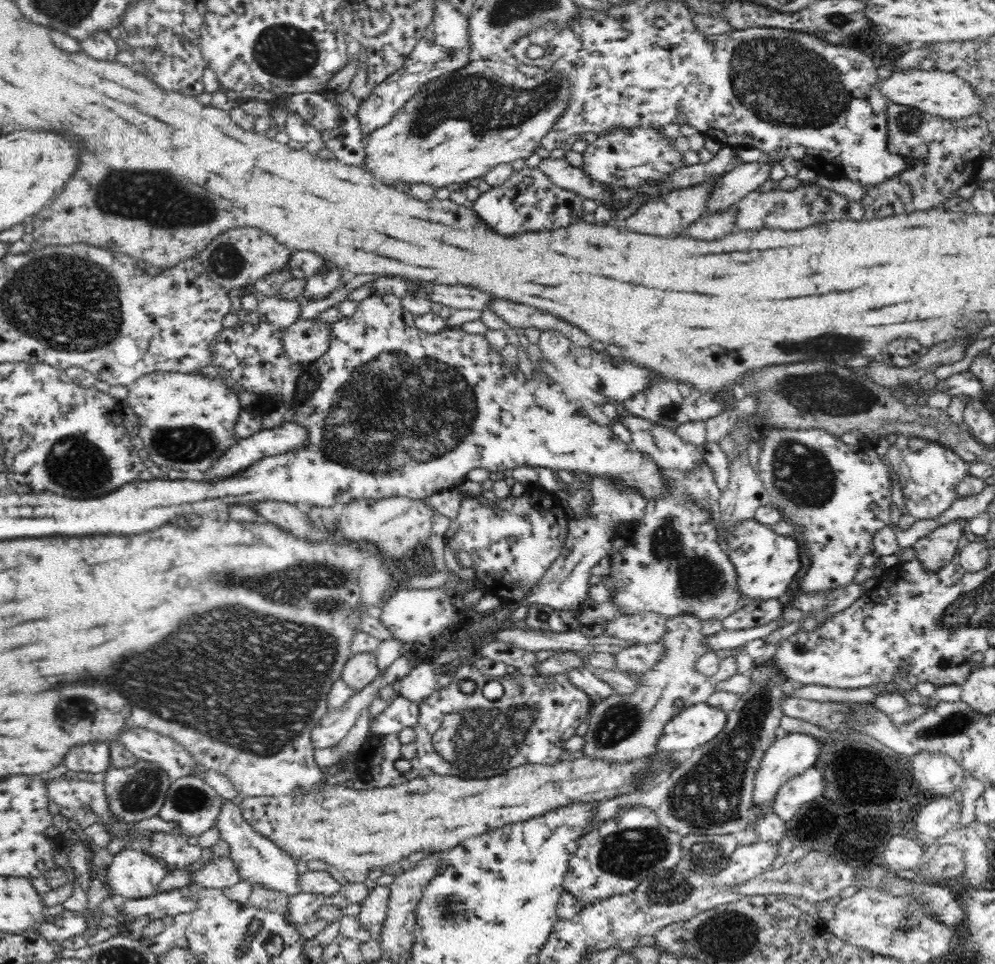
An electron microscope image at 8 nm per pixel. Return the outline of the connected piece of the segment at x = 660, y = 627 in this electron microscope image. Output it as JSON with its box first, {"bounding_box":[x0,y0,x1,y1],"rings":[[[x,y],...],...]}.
{"bounding_box":[603,612,666,645],"rings":[[[654,612],[620,615],[604,624],[603,633],[630,644],[649,645],[661,642],[666,621]]]}

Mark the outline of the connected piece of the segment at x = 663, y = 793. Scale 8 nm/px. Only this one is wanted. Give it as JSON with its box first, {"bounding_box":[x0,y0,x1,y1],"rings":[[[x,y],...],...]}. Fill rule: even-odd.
{"bounding_box":[591,659,791,837],"rings":[[[771,659],[764,662],[756,660],[752,671],[750,671],[750,688],[748,688],[748,692],[738,695],[738,702],[727,713],[727,723],[718,736],[684,755],[675,769],[672,770],[670,776],[654,786],[654,788],[626,793],[624,796],[595,804],[593,809],[595,816],[591,820],[593,822],[610,820],[620,810],[631,808],[632,806],[646,806],[656,813],[660,825],[680,834],[681,837],[694,834],[699,836],[735,834],[743,837],[746,832],[750,832],[752,818],[754,818],[752,815],[755,804],[753,777],[760,766],[762,757],[768,750],[768,746],[780,735],[776,734],[776,732],[781,732],[781,730],[778,730],[780,728],[780,719],[785,716],[781,702],[784,697],[791,694],[783,691],[783,684],[787,681],[781,668],[771,662]]]}

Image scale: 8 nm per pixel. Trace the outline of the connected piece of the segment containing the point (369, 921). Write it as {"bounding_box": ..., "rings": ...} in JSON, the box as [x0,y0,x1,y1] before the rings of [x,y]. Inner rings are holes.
{"bounding_box":[358,885,389,935],"rings":[[[377,885],[360,903],[358,921],[372,935],[380,934],[387,916],[389,885]]]}

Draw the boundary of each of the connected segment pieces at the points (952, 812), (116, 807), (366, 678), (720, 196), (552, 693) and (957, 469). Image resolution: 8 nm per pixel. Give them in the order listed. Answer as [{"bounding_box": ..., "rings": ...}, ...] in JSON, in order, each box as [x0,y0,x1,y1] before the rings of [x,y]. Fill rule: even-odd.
[{"bounding_box":[916,796,960,841],"rings":[[[948,796],[924,806],[916,818],[916,830],[922,832],[920,838],[928,841],[941,841],[953,828],[959,827],[960,806]]]},{"bounding_box":[100,760,172,823],"rings":[[[140,760],[131,767],[112,766],[102,774],[100,779],[105,784],[105,794],[110,802],[112,815],[124,823],[137,823],[148,818],[157,819],[172,781],[156,764]]]},{"bounding_box":[341,653,379,692],"rings":[[[360,653],[348,659],[341,678],[350,689],[356,692],[366,688],[379,675],[377,657],[368,653]]]},{"bounding_box":[707,162,773,213],"rings":[[[740,162],[732,170],[726,171],[717,182],[715,191],[707,204],[707,213],[718,212],[737,204],[742,196],[756,191],[760,184],[770,179],[773,162]]]},{"bounding_box":[354,663,594,788],"rings":[[[465,663],[447,674],[444,680],[444,683],[439,684],[435,691],[421,702],[419,721],[408,736],[370,737],[354,755],[356,765],[354,773],[356,778],[364,782],[365,788],[384,788],[384,786],[404,784],[406,781],[425,777],[429,773],[454,774],[462,778],[490,778],[508,770],[510,764],[520,766],[522,764],[520,754],[524,754],[524,762],[554,764],[560,758],[560,748],[563,748],[562,743],[566,735],[575,734],[576,726],[580,721],[587,719],[594,701],[589,694],[572,685],[563,673],[529,674],[512,665],[507,665],[506,672],[502,676],[494,677],[482,674],[471,663]],[[491,680],[497,680],[503,686],[503,696],[499,699],[488,700],[482,695],[483,686]],[[400,759],[410,762],[411,767],[407,772],[400,772],[394,767],[396,760]]]},{"bounding_box":[883,434,968,527],"rings":[[[904,434],[894,435],[893,447],[883,448],[883,455],[897,476],[907,513],[918,520],[922,527],[939,522],[942,512],[948,510],[956,500],[956,488],[967,475],[968,462],[947,446]]]}]

